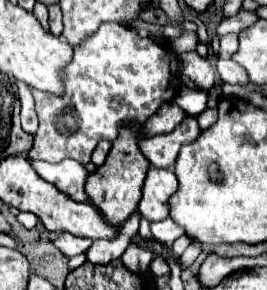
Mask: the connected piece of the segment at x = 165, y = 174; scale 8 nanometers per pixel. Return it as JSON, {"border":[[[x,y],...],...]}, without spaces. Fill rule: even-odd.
{"border":[[[165,168],[149,170],[143,186],[139,212],[149,222],[159,222],[169,216],[169,198],[177,192],[177,176]]]}

